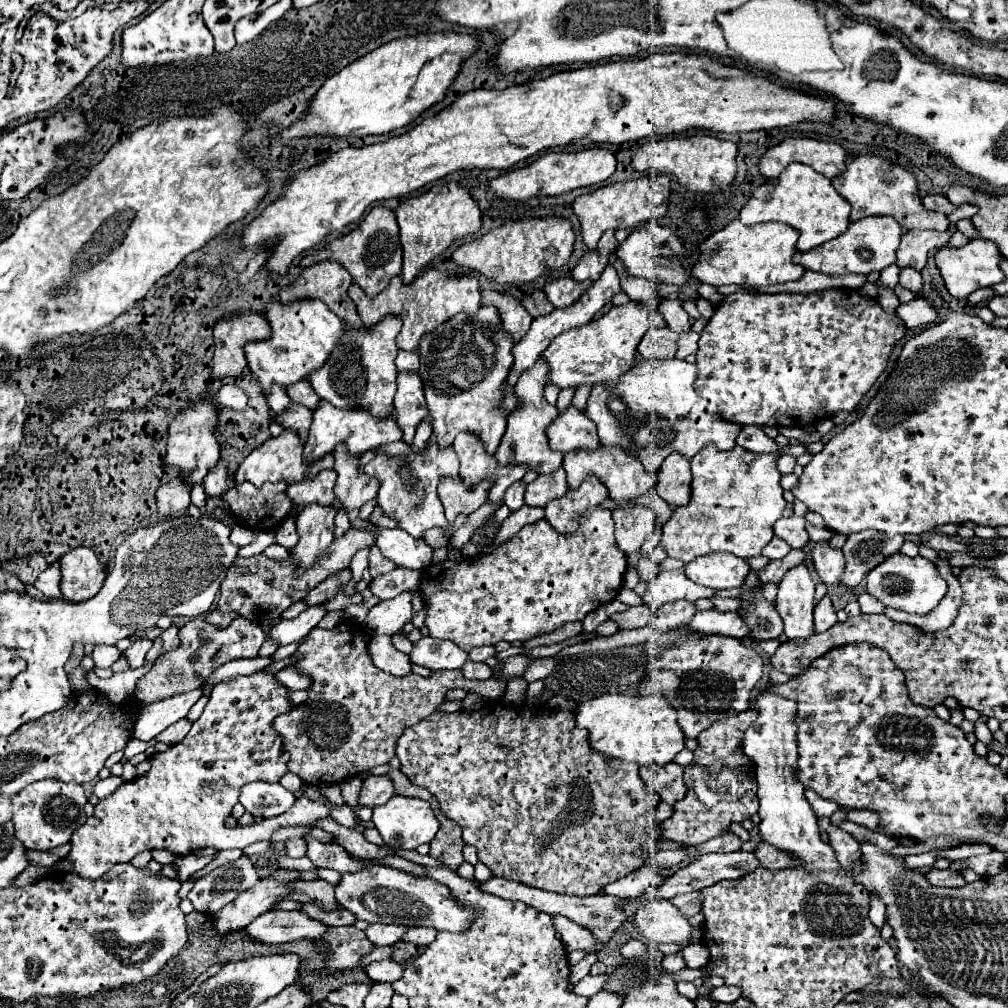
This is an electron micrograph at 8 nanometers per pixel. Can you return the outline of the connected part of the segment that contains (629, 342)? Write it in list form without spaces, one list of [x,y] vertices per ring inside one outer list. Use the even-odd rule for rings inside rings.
[[[631,300],[623,306],[613,306],[607,314],[603,314],[597,320],[591,320],[589,324],[581,328],[565,330],[543,352],[543,358],[551,368],[547,376],[549,382],[557,384],[559,388],[565,388],[565,386],[579,388],[583,384],[595,386],[599,382],[607,386],[615,386],[619,376],[633,366],[637,344],[649,328],[651,324],[649,324],[645,306],[641,302]]]

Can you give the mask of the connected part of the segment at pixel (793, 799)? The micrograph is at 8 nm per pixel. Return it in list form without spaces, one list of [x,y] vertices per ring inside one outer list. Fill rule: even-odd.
[[[771,692],[757,696],[755,702],[759,718],[749,726],[749,730],[743,736],[743,752],[755,764],[755,778],[759,786],[757,796],[761,802],[759,836],[763,842],[769,842],[779,850],[797,856],[803,862],[803,866],[809,868],[809,872],[839,872],[841,866],[835,858],[835,852],[829,844],[821,840],[817,816],[805,798],[805,786],[797,778],[797,726],[793,724],[797,704]]]

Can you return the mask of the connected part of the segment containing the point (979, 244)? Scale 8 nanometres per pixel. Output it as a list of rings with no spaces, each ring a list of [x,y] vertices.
[[[975,238],[961,248],[941,248],[935,254],[937,268],[941,270],[945,286],[953,298],[967,298],[971,292],[975,292],[979,288],[987,288],[991,284],[1001,282],[1005,276],[999,268],[999,258],[1001,258],[1001,254],[999,254],[997,246],[991,240],[983,240],[983,238]]]

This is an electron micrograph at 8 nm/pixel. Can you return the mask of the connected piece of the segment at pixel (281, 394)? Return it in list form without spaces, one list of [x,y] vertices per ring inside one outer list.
[[[271,386],[271,390],[269,390],[269,396],[267,396],[267,404],[269,404],[269,408],[271,408],[271,412],[273,414],[279,414],[279,412],[283,412],[287,406],[289,406],[289,396],[287,396],[287,392],[281,388],[281,386]]]

